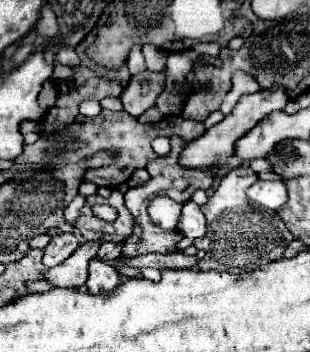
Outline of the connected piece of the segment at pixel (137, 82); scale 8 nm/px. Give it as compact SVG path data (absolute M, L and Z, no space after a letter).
M145 70L143 74L131 76L127 90L121 94L123 110L129 112L131 116L139 116L147 108L155 106L155 100L165 90L165 80L167 80L167 70L161 72Z

